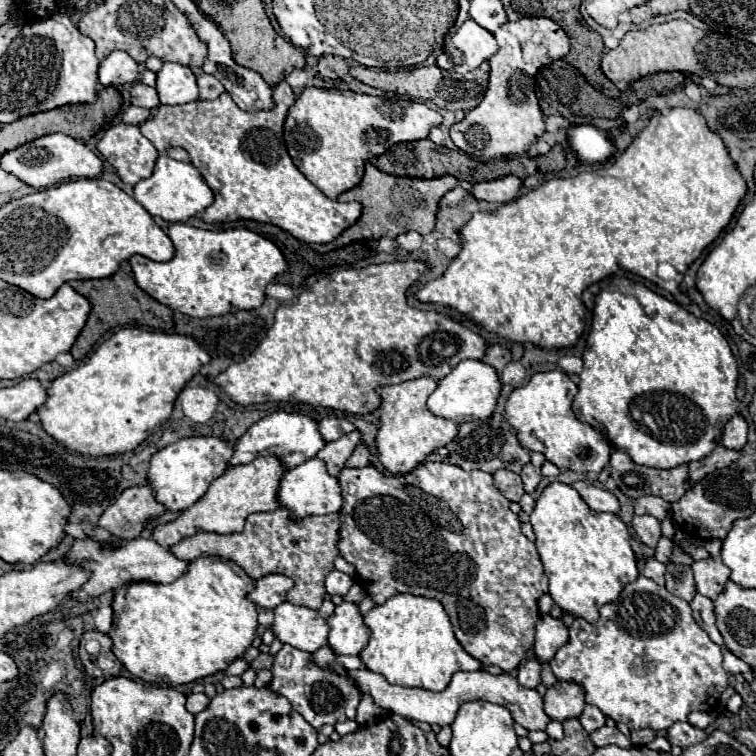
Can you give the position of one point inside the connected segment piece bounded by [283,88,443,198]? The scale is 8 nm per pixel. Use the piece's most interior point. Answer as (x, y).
(351, 127)

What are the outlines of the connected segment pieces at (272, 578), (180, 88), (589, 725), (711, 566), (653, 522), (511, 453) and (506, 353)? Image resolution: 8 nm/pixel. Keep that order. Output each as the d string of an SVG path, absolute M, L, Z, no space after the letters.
M267 574L257 580L257 588L249 594L249 600L261 608L277 608L287 600L287 592L293 588L293 580L283 574Z
M165 62L163 68L157 72L157 94L161 104L165 106L179 106L193 102L197 98L197 84L195 76L187 66Z
M585 706L583 714L579 716L579 722L581 722L583 730L585 730L587 734L591 734L591 732L599 730L601 726L605 726L605 716L603 716L601 710L597 710L595 706Z
M697 560L691 564L695 574L695 586L697 592L715 600L719 592L725 588L725 582L729 580L731 570L721 560Z
M649 514L635 516L631 524L633 524L633 530L643 544L647 544L651 548L657 546L657 540L661 536L661 522L655 516L649 516Z
M495 416L461 424L459 434L455 436L455 440L447 444L447 450L449 450L449 464L461 466L463 470L483 470L489 474L493 474L499 468L507 468L519 474L521 468L529 462L529 450L521 446L515 430L503 418Z
M493 344L493 346L489 346L483 362L487 362L489 366L493 366L497 372L503 372L505 364L511 362L511 350L505 348L505 346L501 346L501 344Z

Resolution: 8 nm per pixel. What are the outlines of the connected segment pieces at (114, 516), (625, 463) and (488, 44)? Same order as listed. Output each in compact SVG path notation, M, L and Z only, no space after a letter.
M151 484L127 488L121 498L99 518L99 526L109 530L113 538L133 540L143 534L143 526L149 518L163 514L167 508L157 502Z
M615 448L611 452L611 478L617 482L617 486L621 488L623 494L627 494L629 498L639 498L639 496L661 496L665 502L677 502L693 484L689 482L689 466L681 464L675 468L649 468L649 466L641 466L635 464L629 454L625 454L623 450Z
M471 18L465 20L463 26L445 42L445 52L451 52L453 48L463 52L467 66L461 64L461 72L477 68L481 62L489 60L499 50L495 36Z

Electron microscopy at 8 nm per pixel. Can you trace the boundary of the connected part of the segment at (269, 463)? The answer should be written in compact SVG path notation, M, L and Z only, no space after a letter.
M277 456L255 458L249 464L231 466L221 478L211 482L207 494L201 500L197 500L191 508L187 508L181 514L181 518L177 518L175 522L165 524L165 526L157 526L151 534L151 538L155 542L159 542L161 546L169 548L169 546L177 544L181 538L193 536L199 530L217 532L217 534L241 532L249 514L253 514L253 512L273 512L281 506L279 504L279 484L281 484L281 478L283 478L285 472L287 472L287 468L285 468L283 460L277 458Z

